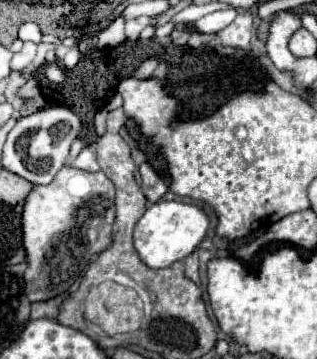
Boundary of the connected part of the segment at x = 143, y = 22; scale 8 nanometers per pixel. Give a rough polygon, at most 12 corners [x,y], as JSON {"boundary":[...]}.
{"boundary":[[148,16],[126,22],[126,36],[136,40],[150,22]]}

